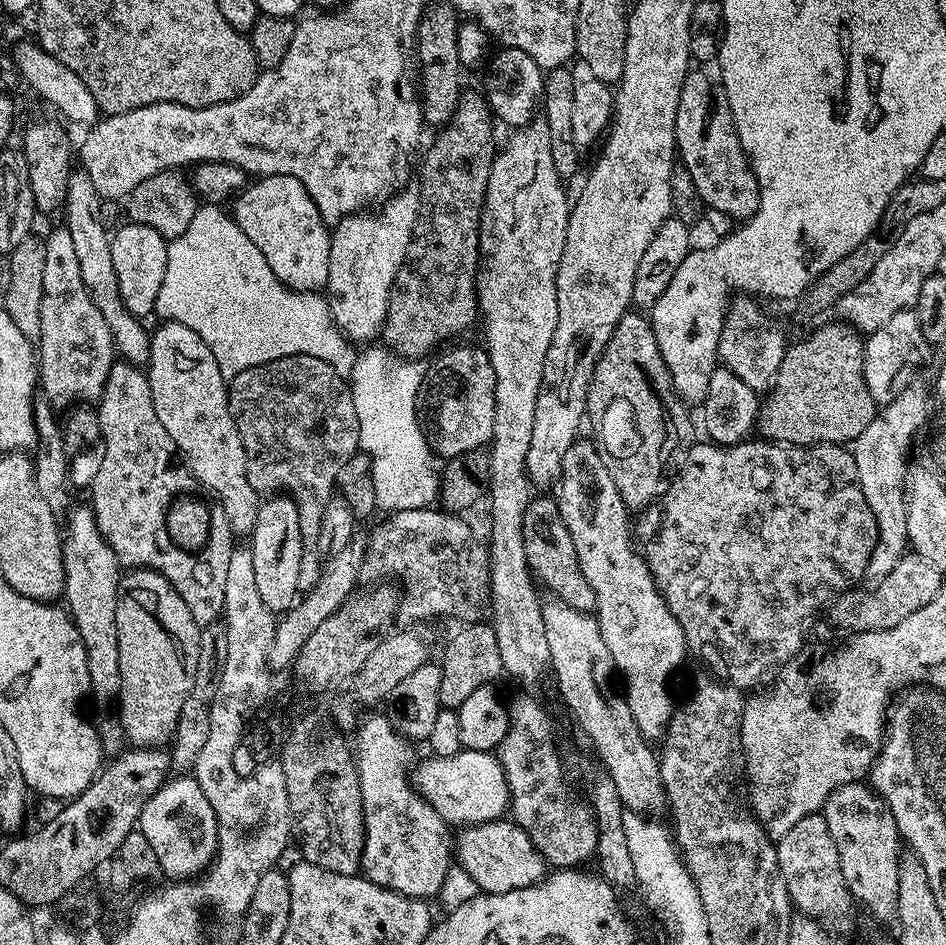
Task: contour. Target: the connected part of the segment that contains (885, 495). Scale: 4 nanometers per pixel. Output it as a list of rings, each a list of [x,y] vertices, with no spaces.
[[[919,382],[909,384],[902,390],[902,394],[898,394],[898,398],[894,398],[894,402],[883,405],[882,411],[872,419],[870,426],[866,426],[866,430],[862,430],[862,434],[858,434],[858,438],[850,445],[854,466],[858,466],[860,489],[878,526],[878,542],[874,546],[874,554],[870,554],[866,573],[867,579],[872,582],[886,578],[886,574],[898,566],[910,548],[906,530],[906,481],[910,475],[908,451],[912,448],[916,431],[928,420],[928,404],[930,408],[929,389],[927,392]]]

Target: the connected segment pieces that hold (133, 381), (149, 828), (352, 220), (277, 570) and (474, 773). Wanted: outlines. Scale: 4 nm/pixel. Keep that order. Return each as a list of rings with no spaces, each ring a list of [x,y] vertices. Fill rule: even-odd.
[[[117,362],[106,378],[106,386],[98,401],[102,449],[100,465],[92,476],[90,507],[102,538],[114,550],[121,565],[133,568],[153,568],[182,594],[182,602],[190,606],[198,625],[215,624],[223,617],[226,598],[226,574],[234,547],[234,533],[219,500],[201,486],[182,463],[170,434],[154,414],[154,398],[150,394],[148,373],[143,367]]]
[[[176,774],[146,802],[140,815],[138,830],[146,834],[160,863],[160,871],[173,881],[196,878],[216,859],[218,846],[218,818],[210,798],[202,794],[195,775]]]
[[[419,187],[403,188],[383,201],[379,210],[342,218],[332,232],[327,301],[332,308],[334,322],[349,341],[375,341],[372,339],[381,335],[384,320],[388,316],[388,299],[394,278],[406,258],[412,231],[416,229],[416,220],[420,217]],[[380,210],[381,212],[376,212]],[[368,214],[369,216],[364,216]]]
[[[272,494],[267,499],[261,503],[258,518],[250,533],[254,582],[268,609],[274,614],[283,614],[296,604],[302,592],[298,586],[298,570],[302,567],[304,553],[302,529],[298,526],[298,506],[294,506],[290,496]]]
[[[461,750],[453,756],[429,755],[427,759],[415,765],[414,787],[448,825],[485,824],[501,819],[509,811],[506,774],[493,753]]]

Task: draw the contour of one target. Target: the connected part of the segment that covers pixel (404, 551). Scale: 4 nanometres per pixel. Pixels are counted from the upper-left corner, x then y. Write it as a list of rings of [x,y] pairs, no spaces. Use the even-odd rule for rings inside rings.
[[[433,506],[393,512],[384,519],[388,520],[382,521],[366,536],[362,572],[372,579],[369,581],[402,580],[407,599],[409,596],[414,603],[424,604],[432,616],[453,616],[464,624],[475,624],[489,615],[492,594],[490,552],[485,545],[484,548],[480,545],[463,515]]]

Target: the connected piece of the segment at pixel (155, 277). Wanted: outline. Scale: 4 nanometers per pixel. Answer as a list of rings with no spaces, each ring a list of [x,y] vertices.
[[[134,222],[124,224],[111,235],[109,241],[115,277],[118,278],[119,294],[128,312],[144,318],[144,315],[151,315],[155,309],[158,291],[162,288],[166,274],[169,243],[153,227]]]

